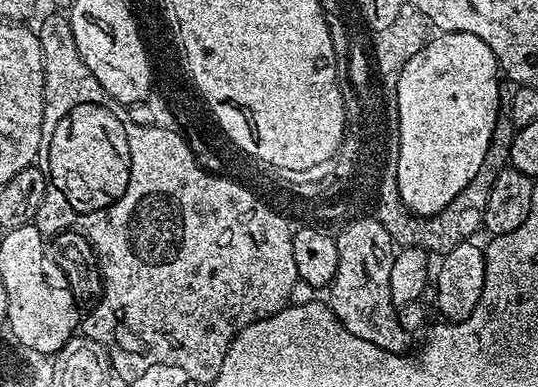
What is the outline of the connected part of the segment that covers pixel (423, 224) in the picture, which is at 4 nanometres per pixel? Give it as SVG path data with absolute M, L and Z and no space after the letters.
M500 115L497 119L497 123L493 127L493 135L491 136L491 146L489 147L489 151L485 151L485 159L483 160L483 166L481 167L481 171L477 171L477 175L473 175L473 179L469 179L469 187L465 187L465 191L461 191L461 195L457 195L457 199L453 199L453 203L449 203L449 207L445 207L441 212L437 215L433 215L432 217L416 217L414 213L408 211L405 207L405 203L401 199L401 195L397 191L397 181L391 181L391 177L387 177L387 181L383 181L383 205L379 205L379 222L381 223L381 227L385 227L385 231L389 231L389 235L391 236L392 242L396 246L399 247L410 247L413 249L425 249L430 254L442 255L444 253L448 253L449 251L453 251L453 247L457 247L457 243L461 243L462 241L472 240L476 235L475 232L480 232L483 229L483 216L485 215L485 203L489 203L489 191L493 191L493 179L497 179L497 175L502 171L502 169L508 168L509 162L511 160L511 144L513 143L513 139L515 138L517 132L517 127L514 125L511 120L507 118L506 115Z

